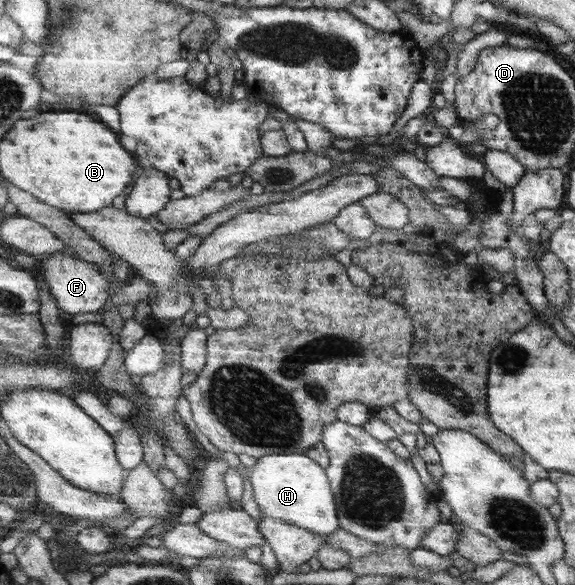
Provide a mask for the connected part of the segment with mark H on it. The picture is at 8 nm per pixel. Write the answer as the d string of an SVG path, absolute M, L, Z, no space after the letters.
M272 454L257 460L251 468L250 483L254 499L261 512L311 530L319 535L331 535L341 526L336 496L327 469L307 454Z

